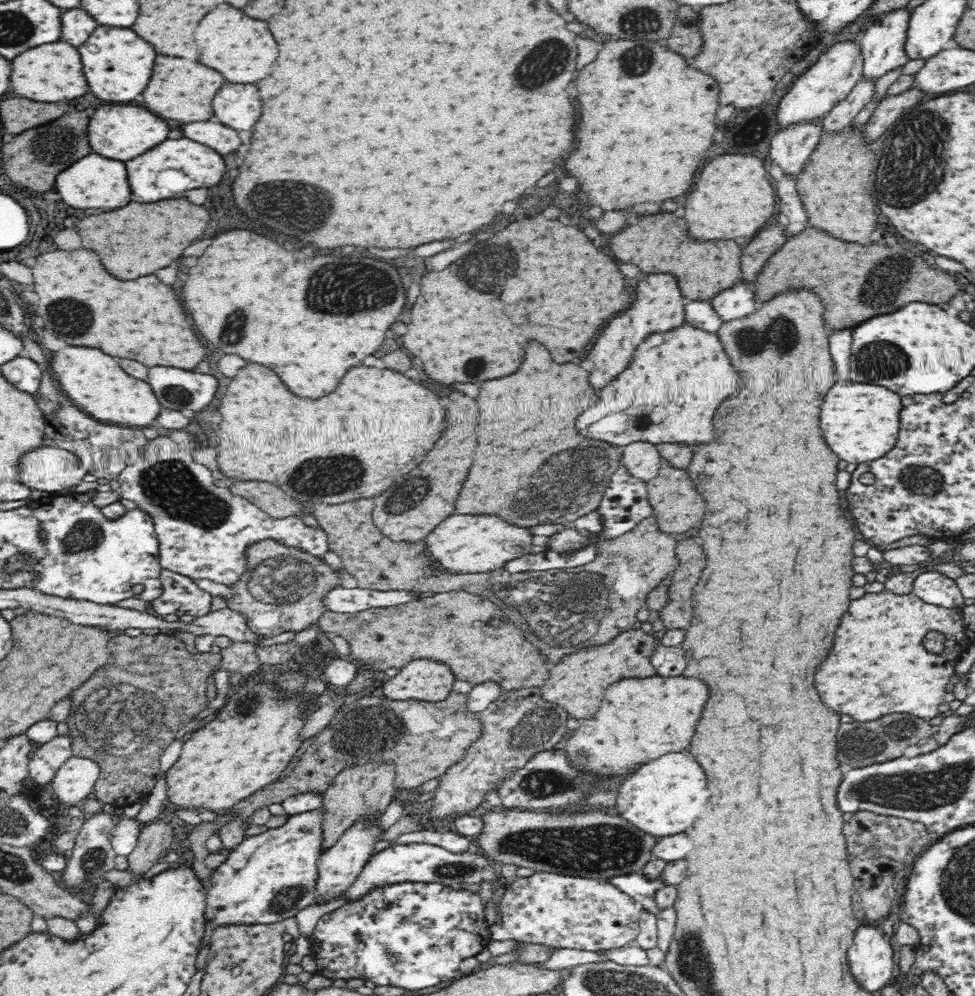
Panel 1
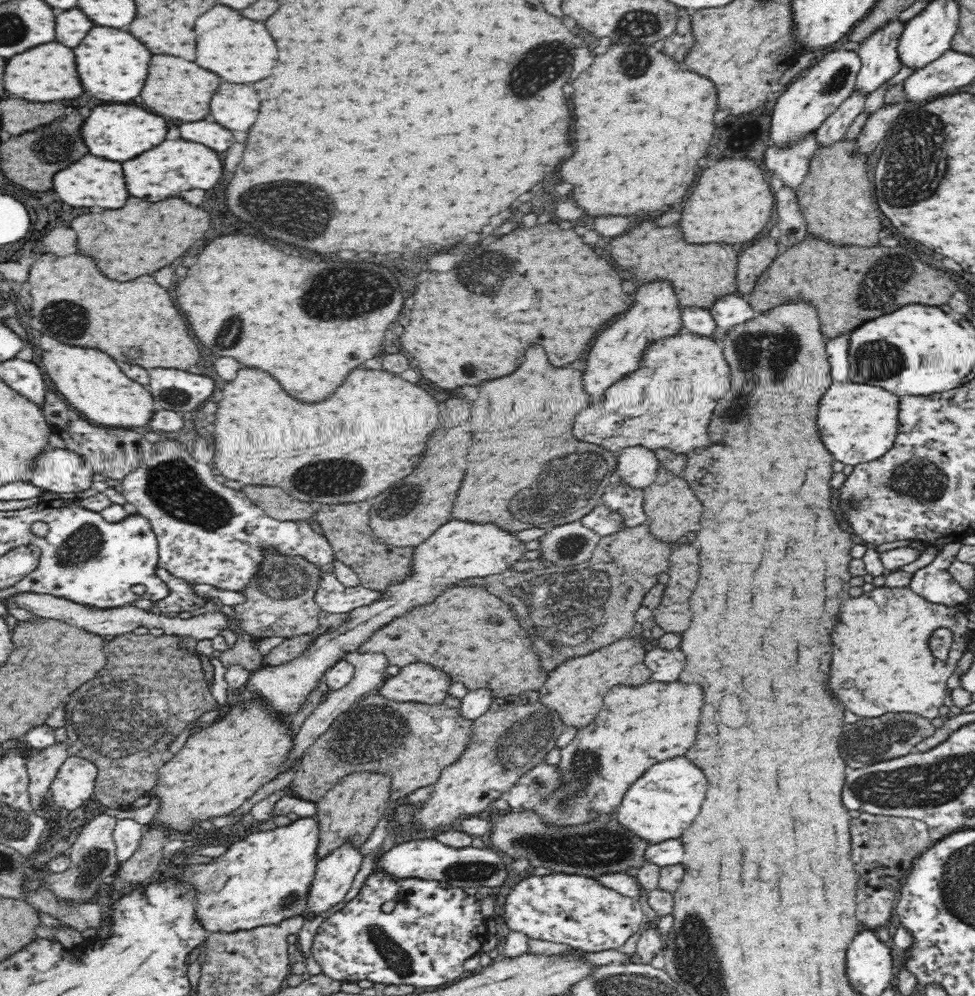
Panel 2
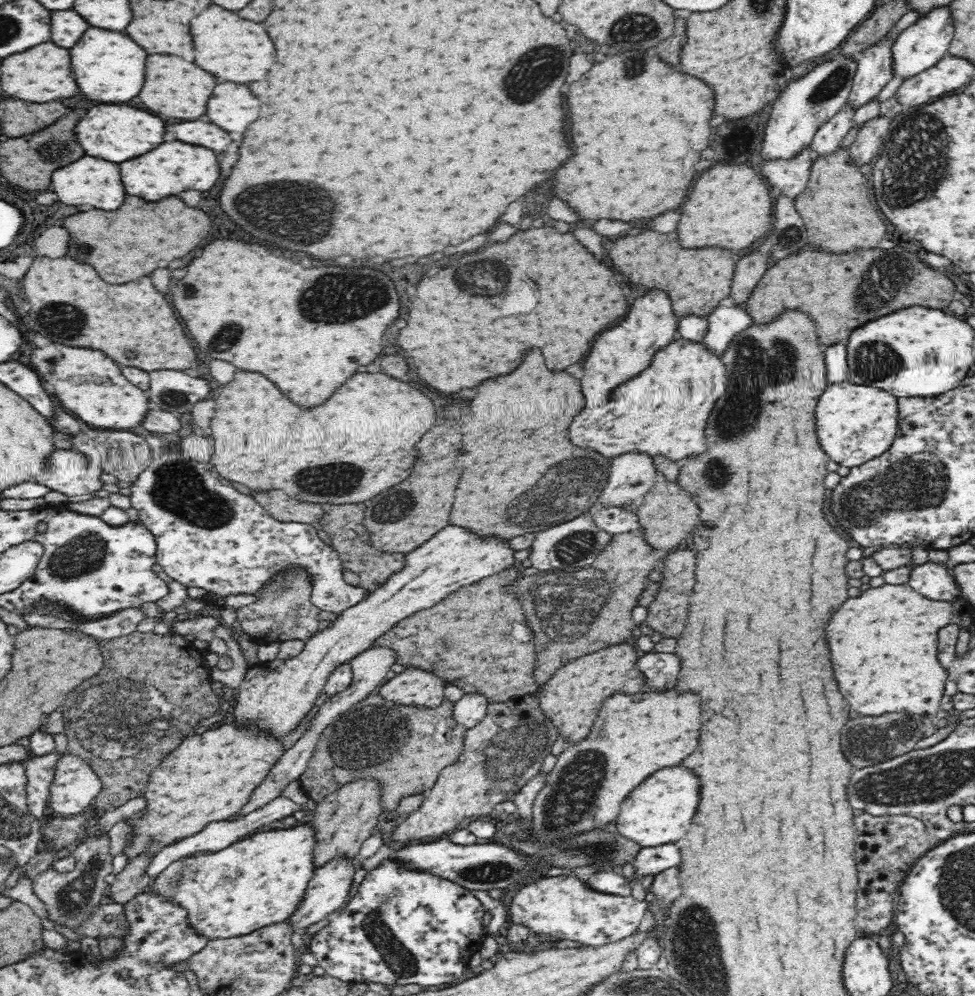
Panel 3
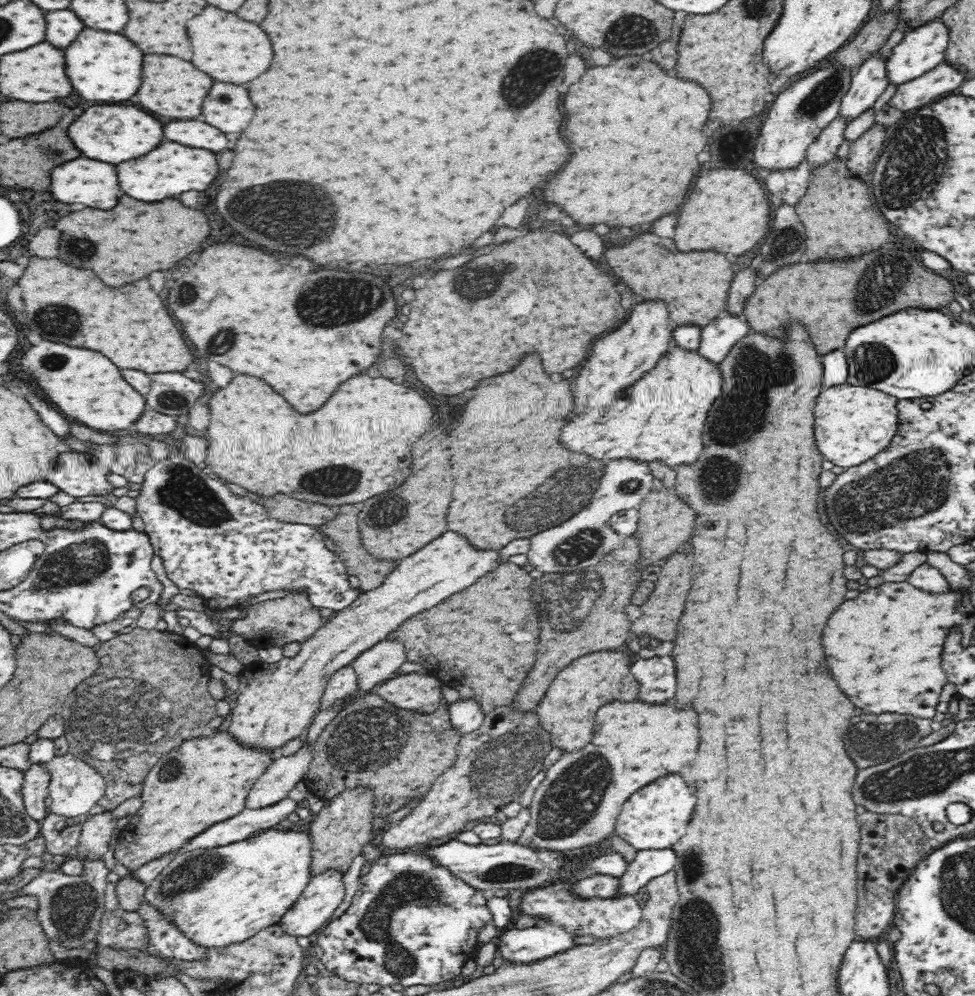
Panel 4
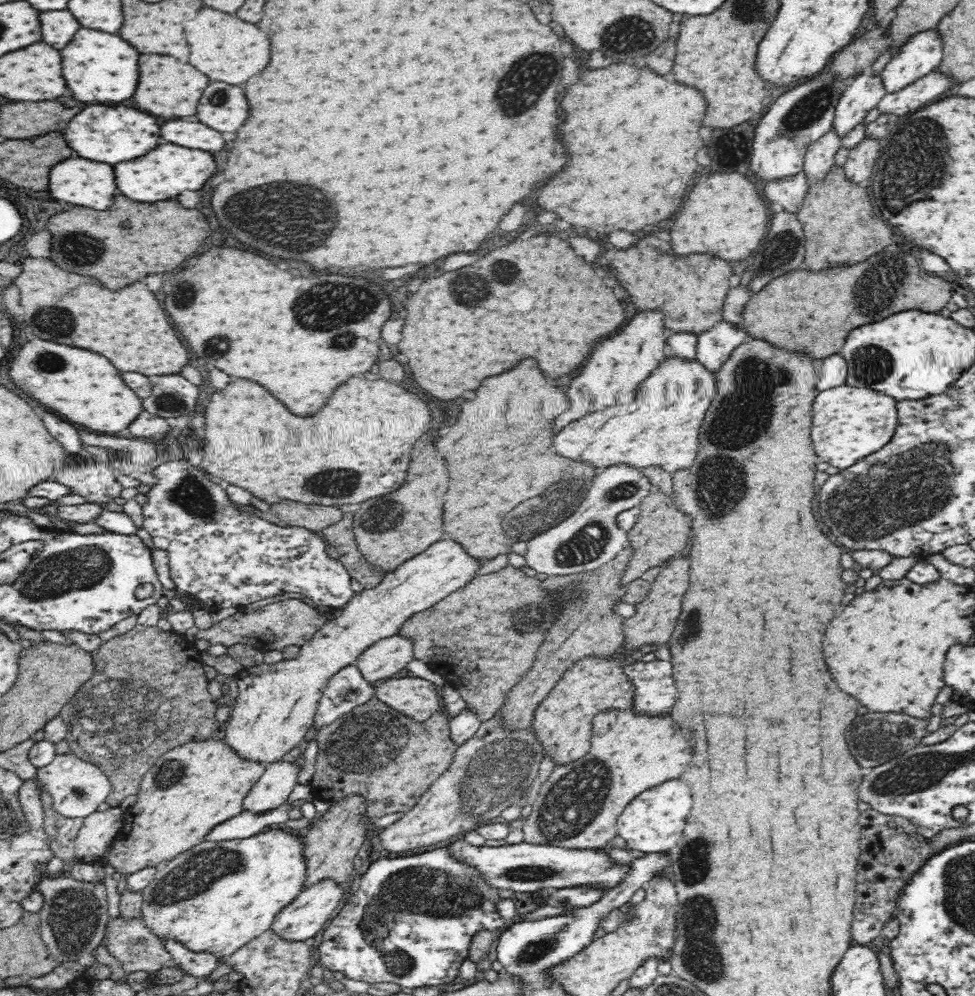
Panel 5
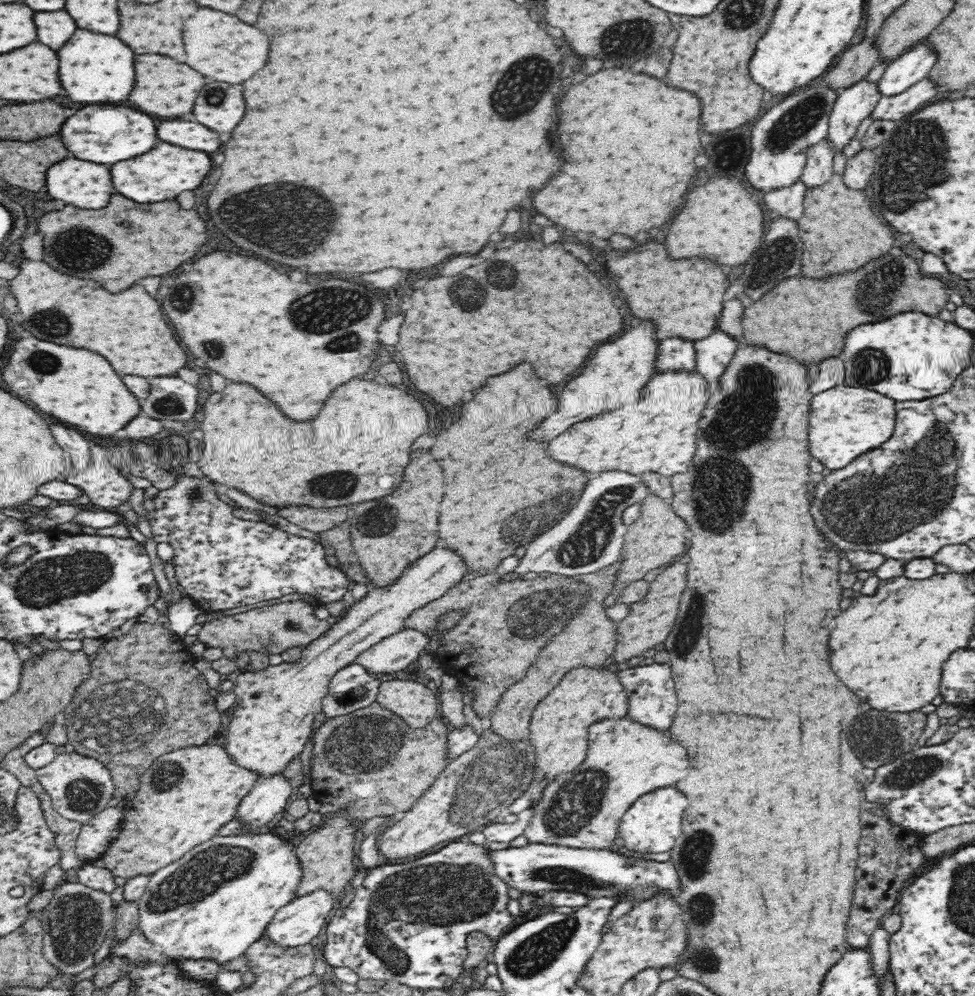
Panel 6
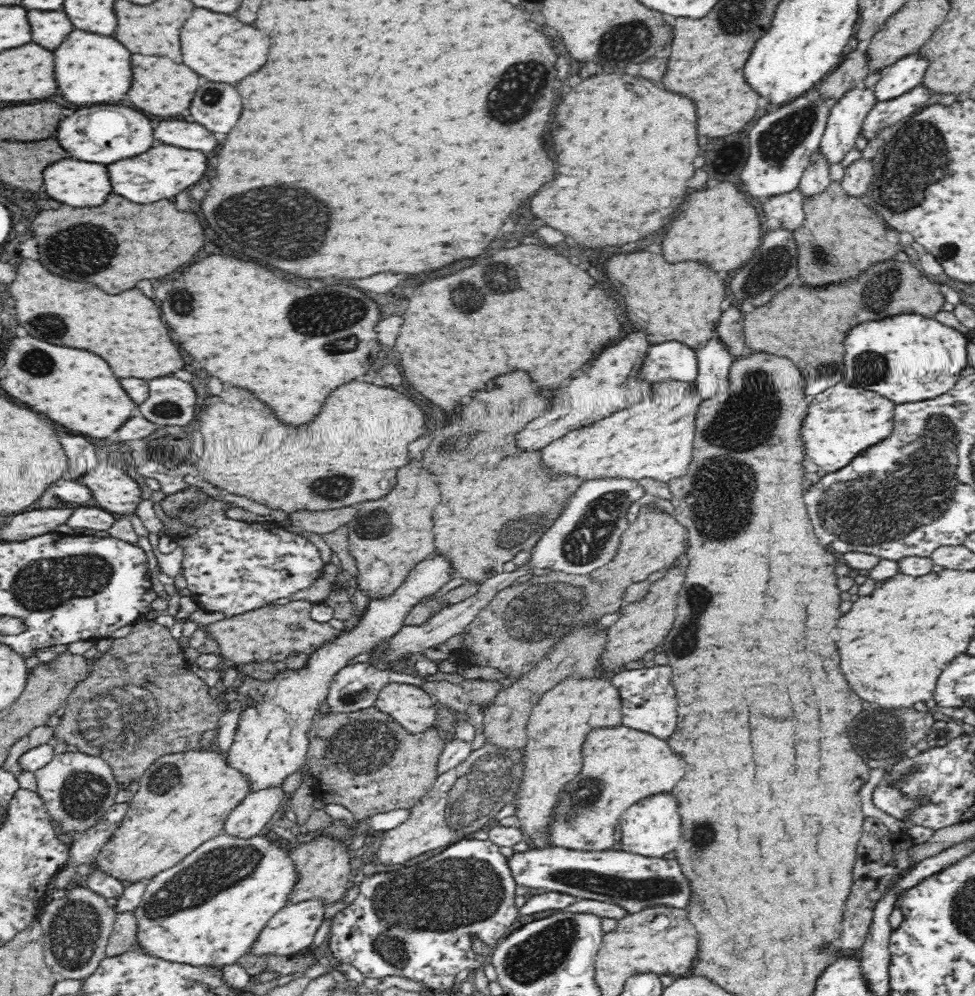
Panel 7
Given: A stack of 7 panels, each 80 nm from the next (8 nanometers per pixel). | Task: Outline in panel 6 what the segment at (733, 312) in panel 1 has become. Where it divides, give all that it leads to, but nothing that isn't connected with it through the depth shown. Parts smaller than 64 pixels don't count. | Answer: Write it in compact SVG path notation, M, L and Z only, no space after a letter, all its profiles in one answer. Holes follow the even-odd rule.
M717 328L708 338L698 340L693 345L696 355L695 372L704 376L705 393L708 396L717 395L720 392L720 378L738 349L737 342Z

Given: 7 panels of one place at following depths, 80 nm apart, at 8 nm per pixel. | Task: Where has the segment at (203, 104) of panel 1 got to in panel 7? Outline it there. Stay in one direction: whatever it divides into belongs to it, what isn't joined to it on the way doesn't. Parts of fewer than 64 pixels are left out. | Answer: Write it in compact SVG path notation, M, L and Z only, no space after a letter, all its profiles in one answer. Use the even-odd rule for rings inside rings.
M132 54L132 86L126 94L126 100L152 116L176 116L190 106L190 100L200 84L200 76L186 68L184 64L174 64L170 58L164 56L146 56L146 54Z

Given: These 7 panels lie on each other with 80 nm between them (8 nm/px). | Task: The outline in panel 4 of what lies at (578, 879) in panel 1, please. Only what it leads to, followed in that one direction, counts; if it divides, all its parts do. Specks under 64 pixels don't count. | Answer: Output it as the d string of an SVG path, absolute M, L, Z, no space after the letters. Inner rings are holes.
M552 884L546 888L534 888L532 892L526 892L520 900L519 911L521 914L534 916L537 924L548 921L556 921L565 925L578 936L592 936L595 940L605 939L626 932L639 923L642 918L642 903L638 903L633 896L626 898L592 898L592 900L580 900L567 892L569 884Z

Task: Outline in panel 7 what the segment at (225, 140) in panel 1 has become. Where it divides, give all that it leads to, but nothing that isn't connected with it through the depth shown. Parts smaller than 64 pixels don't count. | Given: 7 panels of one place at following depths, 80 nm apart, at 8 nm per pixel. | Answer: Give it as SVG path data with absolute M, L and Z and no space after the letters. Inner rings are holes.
M180 120L158 122L158 126L154 128L154 140L186 150L200 150L200 152L210 152L216 148L216 140L206 128Z

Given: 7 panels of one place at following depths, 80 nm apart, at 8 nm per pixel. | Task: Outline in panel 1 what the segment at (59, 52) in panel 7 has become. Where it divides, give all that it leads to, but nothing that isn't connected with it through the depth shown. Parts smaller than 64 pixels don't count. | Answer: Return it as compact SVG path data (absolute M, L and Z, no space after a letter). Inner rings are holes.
M98 26L90 38L78 48L82 60L82 72L90 92L108 102L130 102L146 88L150 80L150 68L154 66L154 50L128 28L102 28Z

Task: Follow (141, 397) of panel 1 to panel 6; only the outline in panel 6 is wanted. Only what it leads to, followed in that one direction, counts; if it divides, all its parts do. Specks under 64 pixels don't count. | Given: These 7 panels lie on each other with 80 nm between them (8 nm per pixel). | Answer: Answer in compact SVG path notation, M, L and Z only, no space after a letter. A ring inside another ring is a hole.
M22 338L12 346L12 352L6 360L6 368L2 372L2 382L6 384L8 392L18 396L22 402L28 402L36 410L56 418L60 424L68 428L88 432L96 437L104 438L120 434L118 430L124 428L140 412L138 400L128 392L118 374L112 370L112 366L102 356L84 348L66 348L38 338Z

